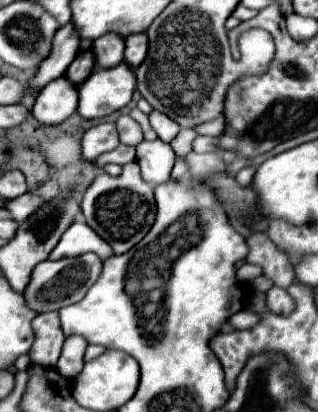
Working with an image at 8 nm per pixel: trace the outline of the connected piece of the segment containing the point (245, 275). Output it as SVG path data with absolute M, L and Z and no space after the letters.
M242 264L238 268L238 280L242 280L242 282L252 282L260 274L262 274L262 268L256 264Z

